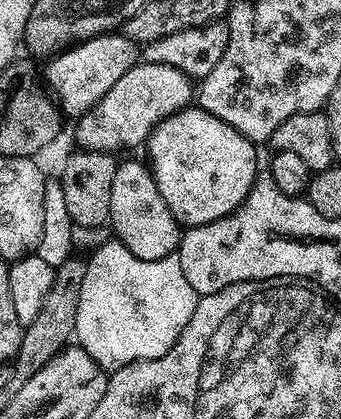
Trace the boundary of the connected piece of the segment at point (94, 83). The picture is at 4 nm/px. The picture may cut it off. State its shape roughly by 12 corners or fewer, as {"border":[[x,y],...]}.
{"border":[[113,30],[47,61],[63,115],[79,118],[138,62]]}

